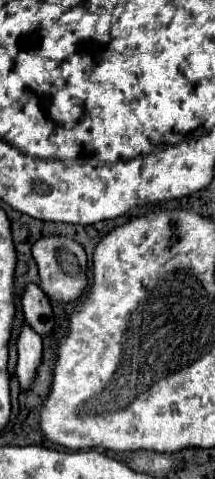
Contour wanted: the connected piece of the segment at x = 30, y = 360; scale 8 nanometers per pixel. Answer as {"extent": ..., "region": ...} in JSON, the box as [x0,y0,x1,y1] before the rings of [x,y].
{"extent":[16,325,42,393],"region":[[[24,325],[16,341],[16,347],[18,347],[16,375],[20,381],[20,389],[26,393],[34,385],[36,369],[40,367],[42,361],[42,339],[30,329],[30,325]]]}

